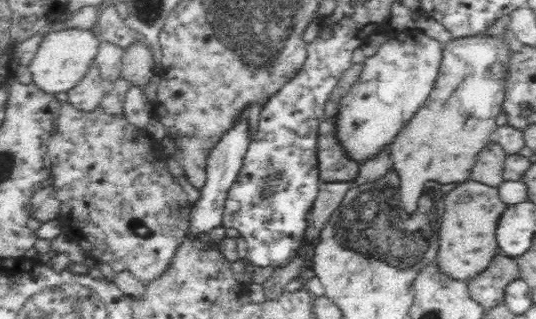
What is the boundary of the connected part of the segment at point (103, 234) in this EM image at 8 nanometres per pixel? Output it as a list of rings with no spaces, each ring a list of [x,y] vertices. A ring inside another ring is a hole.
[[[65,101],[61,105],[59,114],[56,115],[56,124],[57,131],[50,135],[46,154],[49,155],[51,161],[51,186],[55,190],[57,199],[60,201],[58,215],[63,225],[63,231],[73,241],[79,243],[81,249],[86,254],[97,261],[105,262],[106,265],[112,267],[116,272],[131,271],[140,281],[145,283],[153,281],[155,277],[161,275],[161,272],[168,268],[174,247],[187,236],[190,225],[190,211],[193,207],[193,203],[190,203],[189,198],[183,193],[180,183],[178,183],[177,175],[173,175],[173,167],[169,167],[169,163],[166,161],[167,155],[163,153],[159,142],[150,137],[146,130],[137,129],[133,124],[130,124],[123,113],[107,113],[101,106],[95,109],[95,111],[84,112],[77,109],[71,102]]]

